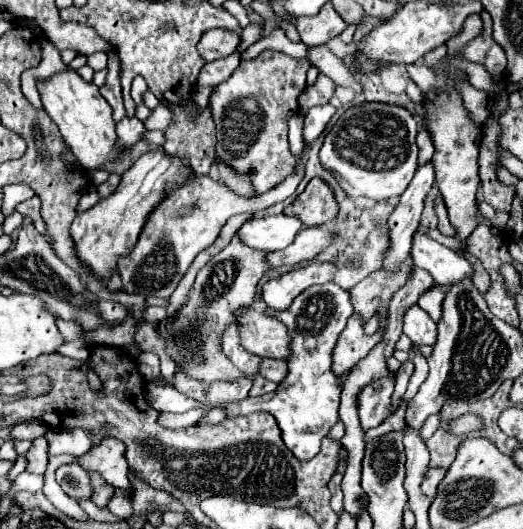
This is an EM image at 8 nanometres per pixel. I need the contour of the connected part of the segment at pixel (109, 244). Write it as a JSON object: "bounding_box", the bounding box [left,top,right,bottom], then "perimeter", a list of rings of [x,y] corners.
{"bounding_box":[71,152,191,278],"perimeter":[[[147,152],[143,154],[121,178],[121,184],[117,190],[109,196],[99,200],[93,208],[85,212],[77,212],[73,224],[71,224],[71,236],[75,240],[77,256],[87,262],[87,266],[99,274],[101,278],[107,278],[111,270],[117,266],[117,258],[131,252],[131,248],[137,242],[137,236],[149,216],[149,212],[155,208],[155,204],[165,196],[165,190],[173,188],[175,184],[185,182],[191,176],[191,170],[175,156],[167,156],[163,152]]]}

